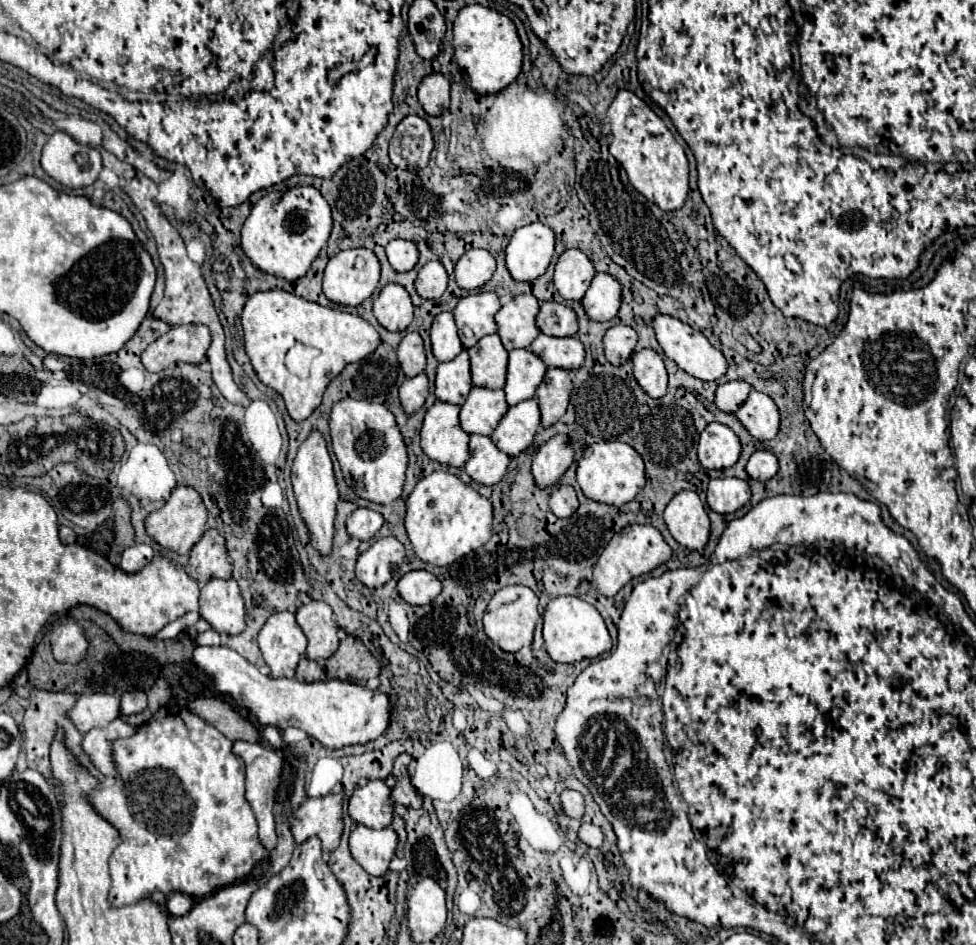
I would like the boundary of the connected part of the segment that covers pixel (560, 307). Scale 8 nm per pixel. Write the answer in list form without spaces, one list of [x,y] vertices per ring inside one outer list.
[[[544,301],[538,315],[540,331],[554,337],[568,337],[578,333],[576,311],[558,301]]]

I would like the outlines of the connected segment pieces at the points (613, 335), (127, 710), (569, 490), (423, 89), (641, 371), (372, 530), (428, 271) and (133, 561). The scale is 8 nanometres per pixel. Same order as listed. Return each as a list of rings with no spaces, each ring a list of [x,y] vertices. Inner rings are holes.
[[[614,325],[606,331],[604,335],[604,345],[606,345],[606,359],[612,365],[626,363],[630,359],[630,353],[634,351],[638,341],[636,331],[630,325]]]
[[[132,691],[132,693],[122,693],[122,715],[134,715],[142,713],[148,705],[148,699],[142,691]]]
[[[558,485],[554,487],[550,495],[550,509],[556,517],[570,517],[578,509],[576,491],[570,485]]]
[[[440,71],[426,75],[418,87],[418,101],[428,115],[440,115],[450,103],[450,81]]]
[[[642,349],[634,355],[632,363],[634,363],[634,377],[640,383],[640,387],[654,399],[662,397],[668,385],[668,373],[662,357],[652,349]]]
[[[364,507],[356,509],[356,511],[348,517],[348,521],[346,521],[346,529],[348,529],[350,537],[360,539],[360,541],[372,539],[372,537],[380,531],[382,525],[384,525],[382,513],[372,511],[372,509],[364,509]]]
[[[438,259],[430,261],[418,271],[414,285],[422,299],[438,299],[448,287],[448,273]]]
[[[136,543],[128,549],[124,549],[122,553],[122,563],[120,563],[120,569],[126,571],[126,573],[136,573],[140,571],[142,567],[146,567],[152,559],[154,551],[150,545],[144,545],[144,543]]]

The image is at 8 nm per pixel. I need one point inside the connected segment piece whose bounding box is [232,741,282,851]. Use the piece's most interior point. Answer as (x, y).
(263, 765)

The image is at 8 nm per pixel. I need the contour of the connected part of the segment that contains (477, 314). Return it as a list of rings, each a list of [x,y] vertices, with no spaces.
[[[494,291],[474,293],[458,301],[452,313],[456,317],[458,333],[464,347],[474,347],[484,335],[498,331],[494,315],[500,307],[500,297]]]

